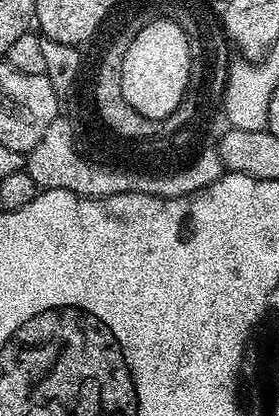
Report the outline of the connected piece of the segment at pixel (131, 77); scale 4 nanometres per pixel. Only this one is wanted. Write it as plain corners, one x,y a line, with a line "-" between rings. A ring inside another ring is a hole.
156,23
132,41
130,56
124,61
124,91
129,94
131,102
135,102
138,111
146,111
148,117
160,117
170,111
173,103
178,103
178,94
182,94
182,88
186,84
186,68
186,39
182,39
181,31
174,24

